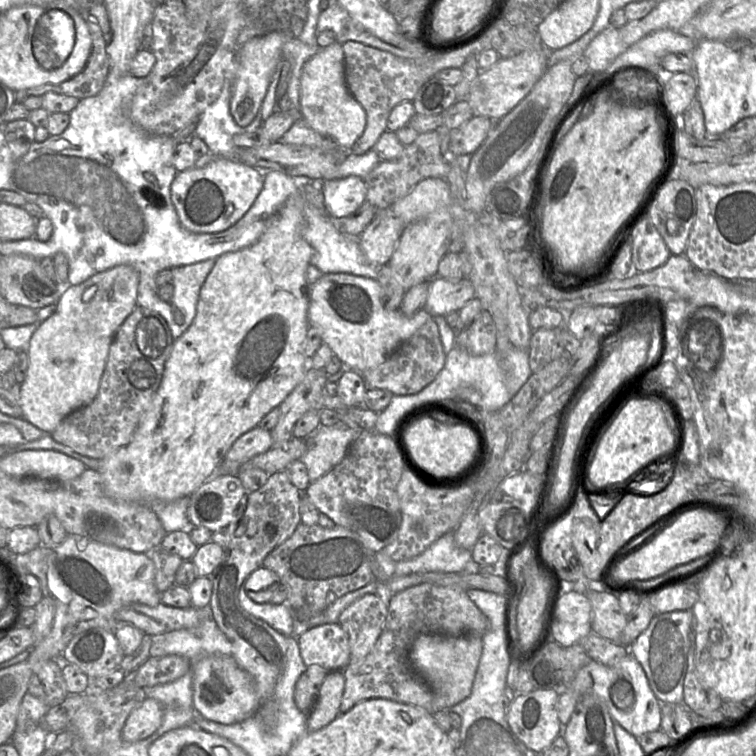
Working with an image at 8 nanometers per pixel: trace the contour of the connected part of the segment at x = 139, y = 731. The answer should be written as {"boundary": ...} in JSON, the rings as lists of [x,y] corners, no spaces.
{"boundary":[[[146,697],[126,719],[122,741],[134,743],[150,737],[161,726],[162,719],[163,706],[157,700]]]}

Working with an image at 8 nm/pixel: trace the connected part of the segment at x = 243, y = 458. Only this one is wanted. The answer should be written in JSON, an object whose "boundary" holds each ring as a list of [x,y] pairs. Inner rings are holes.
{"boundary":[[[258,426],[241,435],[227,452],[224,461],[247,463],[253,457],[265,453],[273,446],[271,431]]]}

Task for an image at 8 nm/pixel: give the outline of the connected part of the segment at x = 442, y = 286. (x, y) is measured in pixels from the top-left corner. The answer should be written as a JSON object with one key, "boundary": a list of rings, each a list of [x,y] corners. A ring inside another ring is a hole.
{"boundary":[[[435,277],[429,281],[428,296],[424,309],[432,316],[445,316],[459,311],[468,301],[475,298],[475,290],[469,277],[457,282]]]}

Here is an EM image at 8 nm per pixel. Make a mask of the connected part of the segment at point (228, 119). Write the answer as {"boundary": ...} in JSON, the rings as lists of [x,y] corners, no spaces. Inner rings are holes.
{"boundary":[[[230,74],[218,98],[206,108],[198,119],[195,130],[197,137],[202,139],[214,157],[235,156],[241,149],[233,142],[236,134],[252,133],[263,124],[260,110],[254,120],[246,127],[239,126],[230,113],[230,98],[233,84],[230,83]]]}

